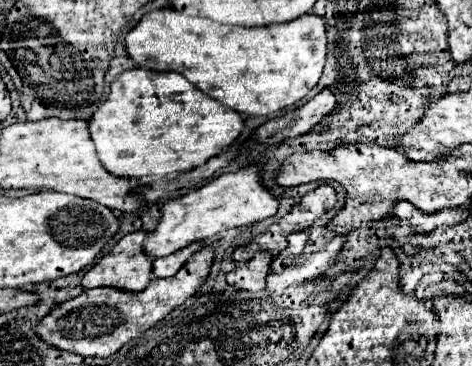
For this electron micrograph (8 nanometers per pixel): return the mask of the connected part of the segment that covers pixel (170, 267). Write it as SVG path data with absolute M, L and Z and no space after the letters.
M193 243L193 245L185 247L185 249L181 249L179 253L171 253L171 255L167 255L167 257L157 257L157 259L153 261L153 275L155 275L155 277L171 277L171 275L175 275L175 273L181 269L181 265L183 265L193 253L197 253L201 247L203 247L203 243Z

